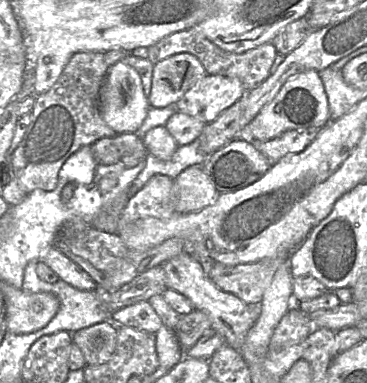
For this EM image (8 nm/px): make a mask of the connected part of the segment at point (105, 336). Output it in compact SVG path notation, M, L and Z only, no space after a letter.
M103 322L72 334L72 343L81 350L87 365L101 365L112 358L117 328L114 323Z

